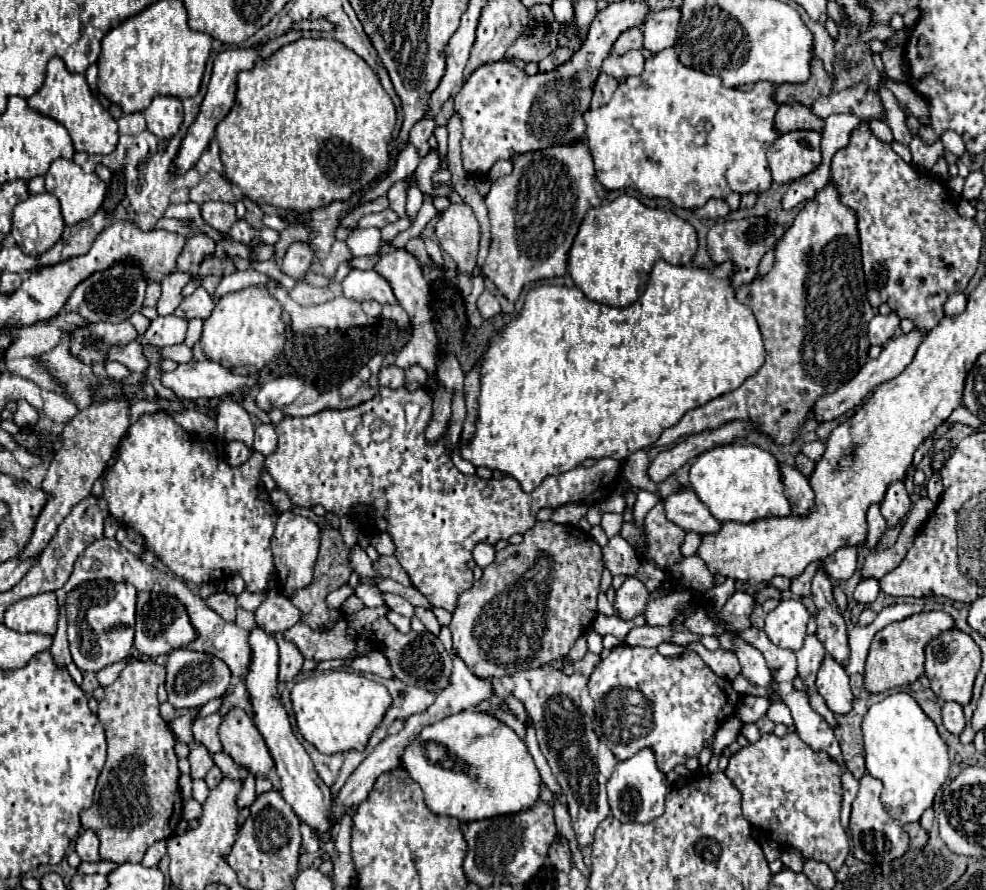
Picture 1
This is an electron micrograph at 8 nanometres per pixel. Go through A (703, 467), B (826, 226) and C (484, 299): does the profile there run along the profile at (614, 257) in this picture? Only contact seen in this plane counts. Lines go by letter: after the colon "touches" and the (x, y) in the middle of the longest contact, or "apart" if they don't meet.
A: apart
B: apart
C: apart

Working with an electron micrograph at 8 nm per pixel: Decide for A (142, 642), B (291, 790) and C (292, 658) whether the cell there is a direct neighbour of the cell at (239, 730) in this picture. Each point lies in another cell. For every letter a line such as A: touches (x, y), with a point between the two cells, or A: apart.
A: apart
B: touches (264, 741)
C: apart

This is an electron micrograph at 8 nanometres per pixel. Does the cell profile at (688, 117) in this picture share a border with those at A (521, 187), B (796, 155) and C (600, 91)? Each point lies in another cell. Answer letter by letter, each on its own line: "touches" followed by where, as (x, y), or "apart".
A: touches (594, 165)
B: touches (768, 161)
C: touches (609, 100)

